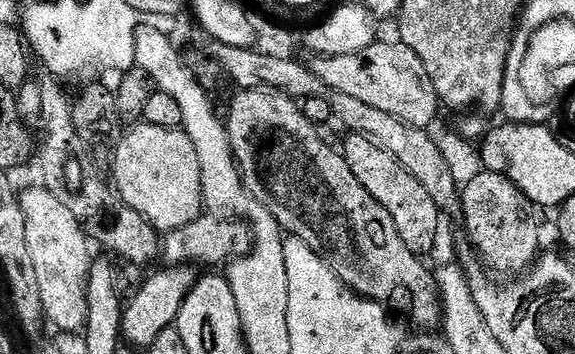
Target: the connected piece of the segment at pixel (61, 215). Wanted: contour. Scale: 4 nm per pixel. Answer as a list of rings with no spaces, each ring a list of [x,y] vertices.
[[[34,185],[20,192],[23,216],[26,218],[27,247],[35,265],[36,280],[42,297],[44,318],[54,323],[58,332],[80,332],[87,321],[87,276],[91,240],[81,223],[45,187]]]

